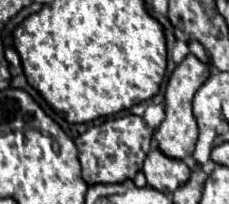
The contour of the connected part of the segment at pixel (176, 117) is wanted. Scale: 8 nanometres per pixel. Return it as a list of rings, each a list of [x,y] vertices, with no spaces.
[[[189,53],[175,67],[175,71],[169,77],[167,91],[165,91],[165,103],[167,103],[165,113],[167,115],[165,115],[165,121],[159,125],[159,129],[155,131],[155,139],[157,139],[159,149],[173,159],[185,159],[185,157],[193,155],[195,141],[197,141],[197,121],[195,121],[193,109],[191,109],[191,101],[193,101],[193,95],[197,93],[197,89],[207,81],[209,75],[211,75],[211,63],[203,63],[193,53]]]

